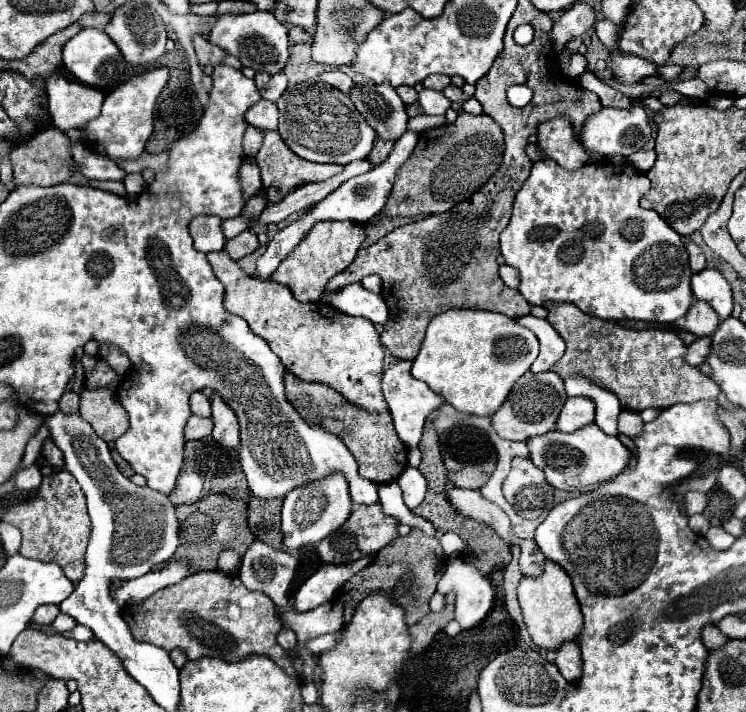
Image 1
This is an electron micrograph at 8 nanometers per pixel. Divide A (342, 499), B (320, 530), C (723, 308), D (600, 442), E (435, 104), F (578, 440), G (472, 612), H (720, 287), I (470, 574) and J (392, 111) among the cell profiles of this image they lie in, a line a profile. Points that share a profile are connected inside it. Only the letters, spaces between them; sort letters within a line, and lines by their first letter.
A B
C H
D F
E
G I
J

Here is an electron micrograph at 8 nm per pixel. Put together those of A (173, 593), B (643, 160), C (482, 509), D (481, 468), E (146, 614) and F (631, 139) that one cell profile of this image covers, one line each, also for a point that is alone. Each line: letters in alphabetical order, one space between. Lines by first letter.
A E
B
C
D
F

